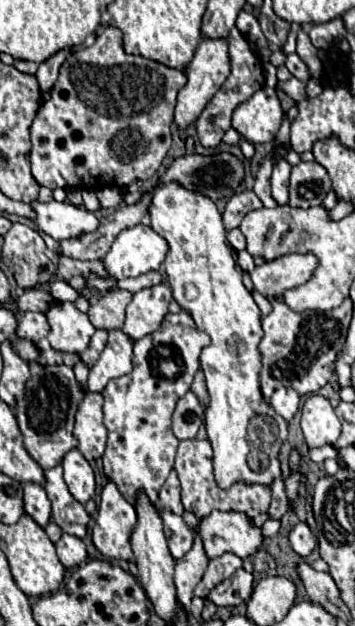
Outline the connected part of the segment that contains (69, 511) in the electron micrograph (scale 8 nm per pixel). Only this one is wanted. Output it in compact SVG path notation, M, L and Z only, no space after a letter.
M59 464L45 470L43 486L45 486L45 492L51 500L51 504L53 504L53 520L57 522L57 526L67 534L85 538L89 514L85 512L83 504L79 504L79 502L75 502L75 498L71 498L69 490L63 482L63 468Z

